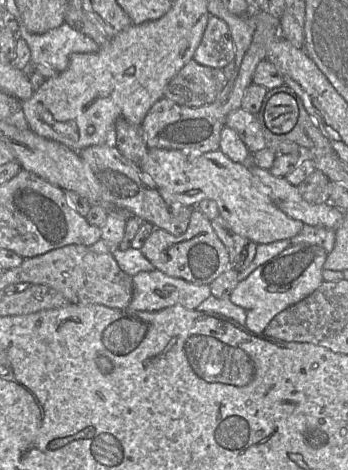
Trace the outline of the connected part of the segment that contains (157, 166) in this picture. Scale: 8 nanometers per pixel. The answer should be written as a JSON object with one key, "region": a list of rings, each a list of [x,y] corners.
{"region":[[[150,148],[140,166],[155,182],[168,204],[197,207],[204,199],[214,200],[220,215],[232,230],[257,244],[290,239],[301,232],[302,221],[282,212],[251,173],[247,163],[229,159],[221,150],[192,153],[175,149]]]}

